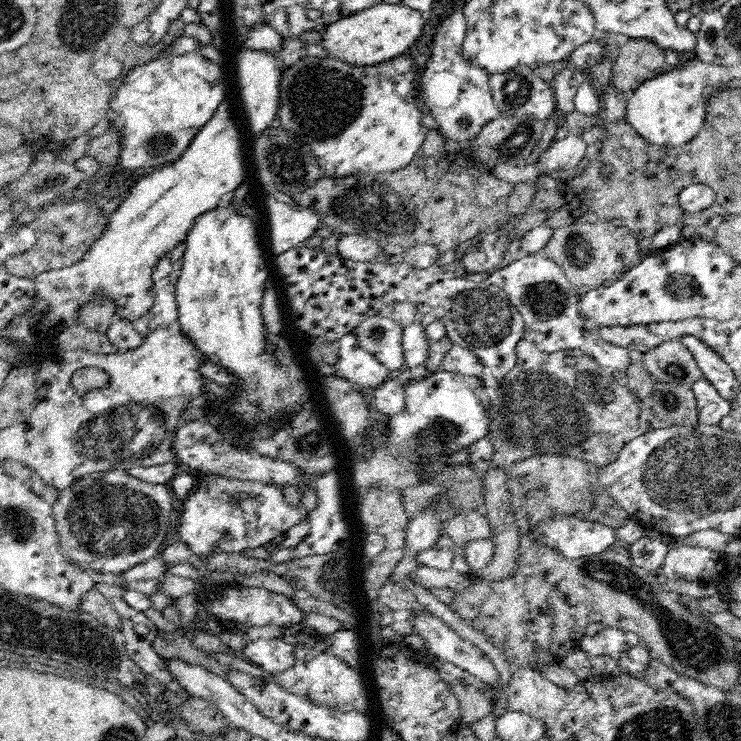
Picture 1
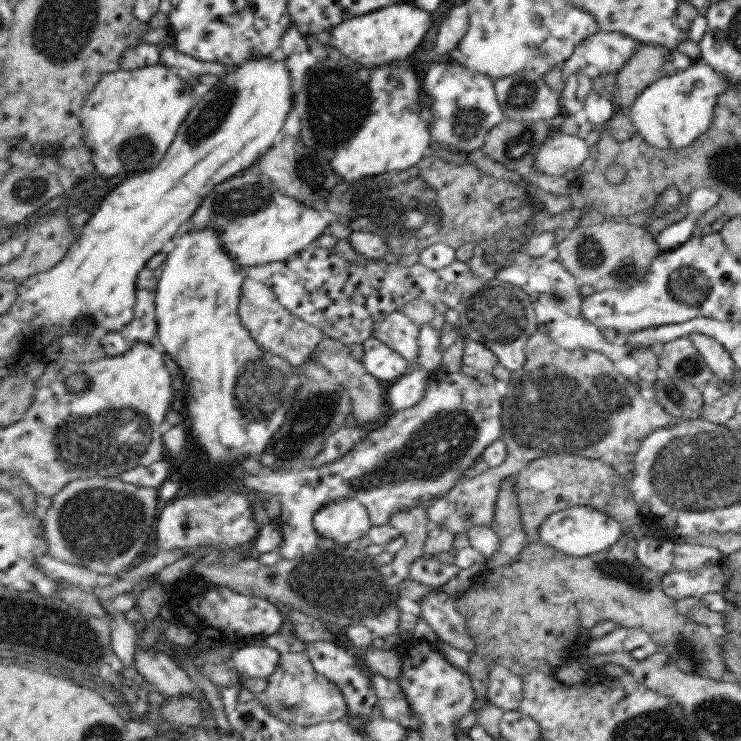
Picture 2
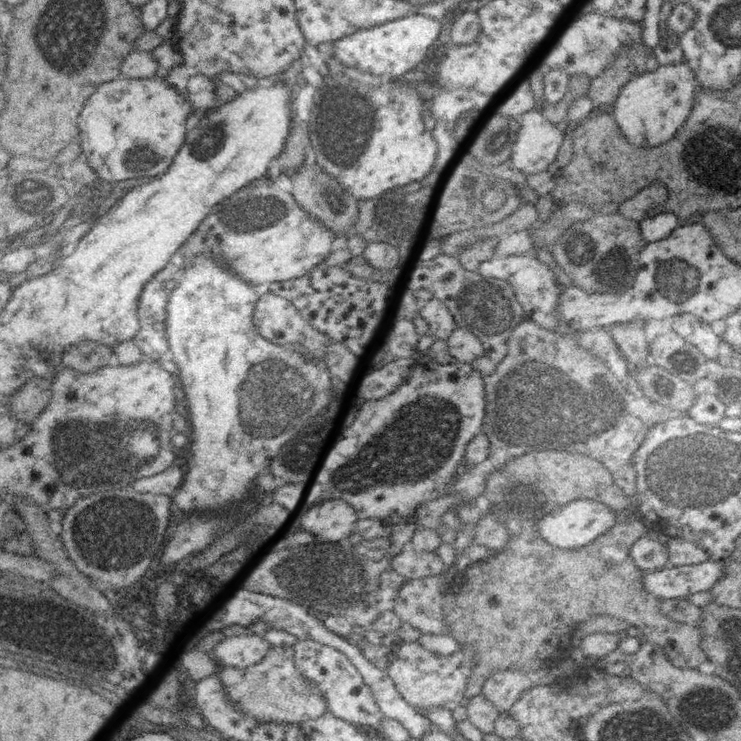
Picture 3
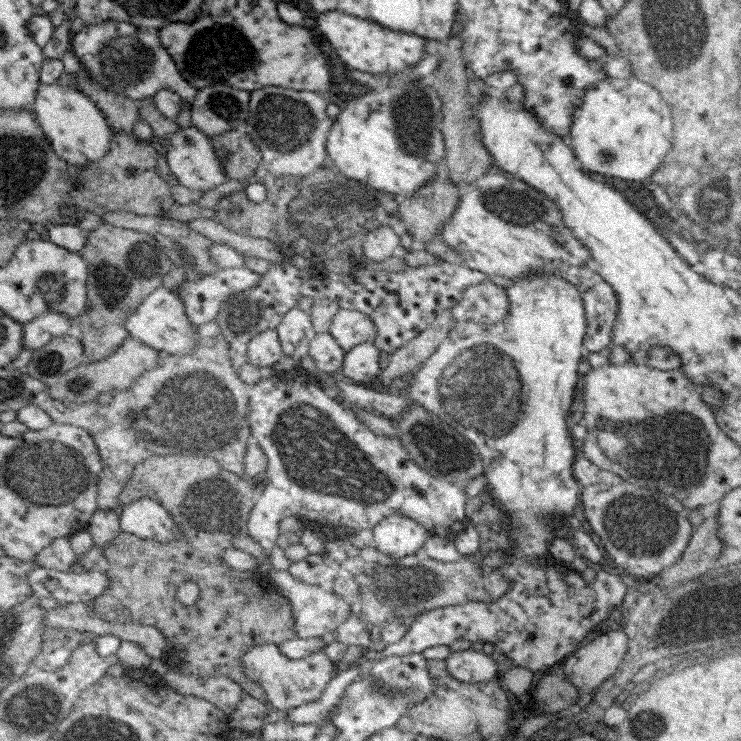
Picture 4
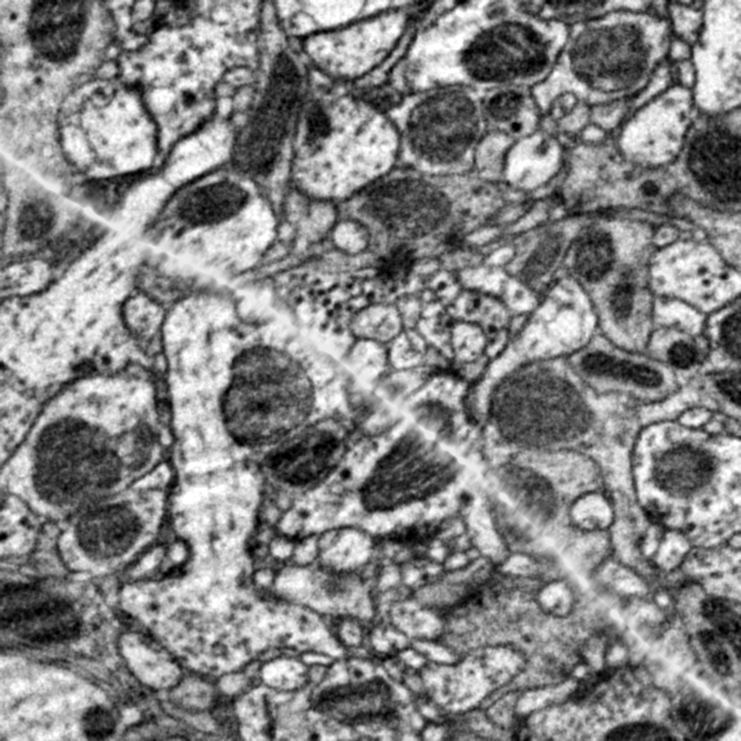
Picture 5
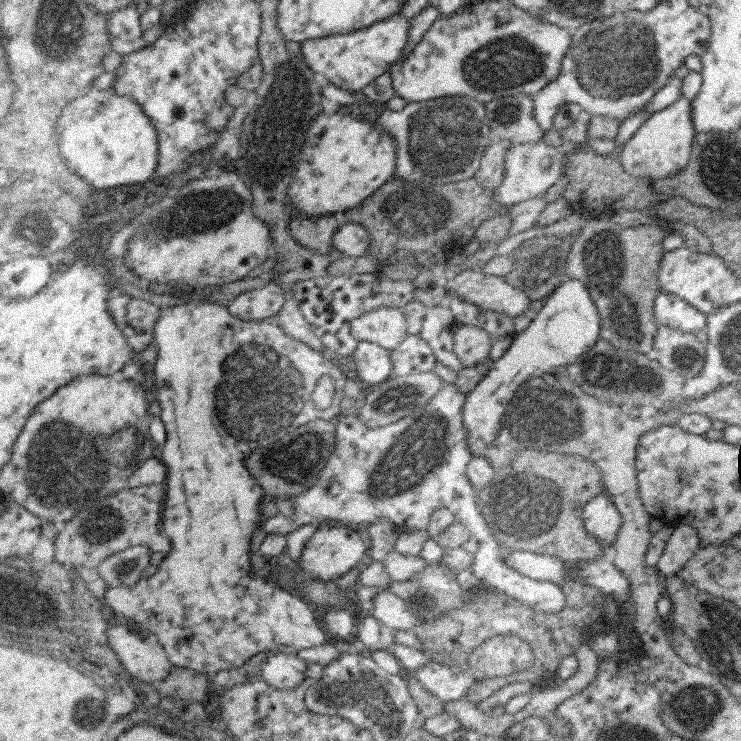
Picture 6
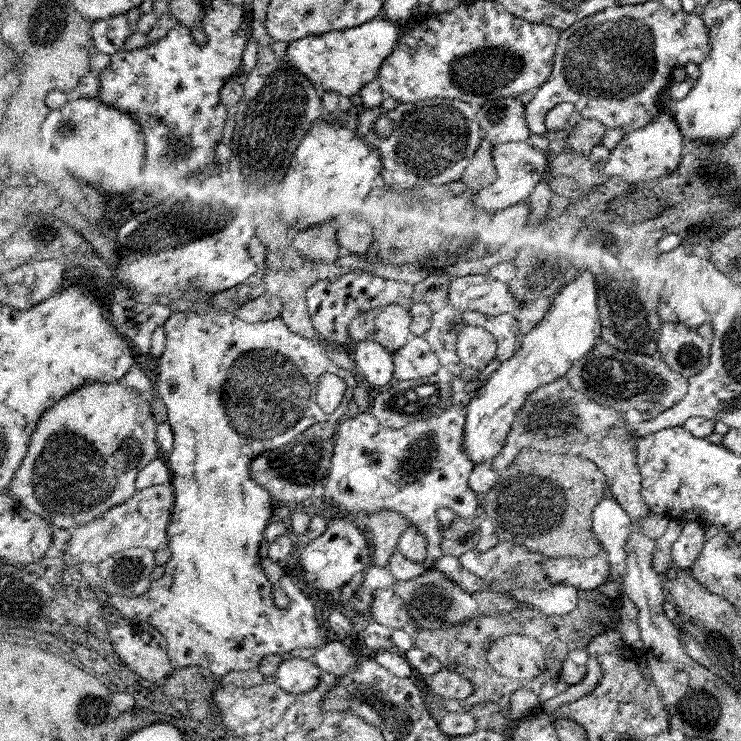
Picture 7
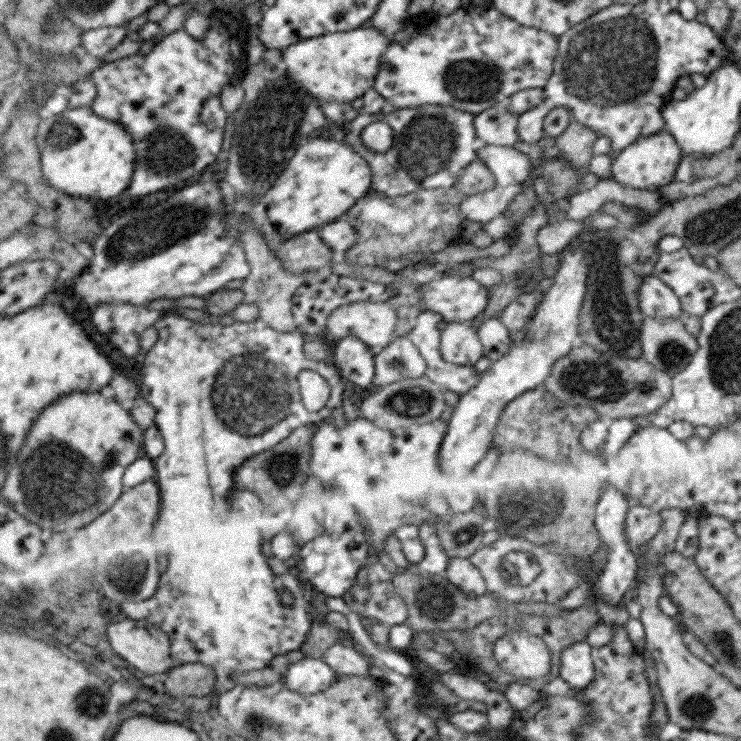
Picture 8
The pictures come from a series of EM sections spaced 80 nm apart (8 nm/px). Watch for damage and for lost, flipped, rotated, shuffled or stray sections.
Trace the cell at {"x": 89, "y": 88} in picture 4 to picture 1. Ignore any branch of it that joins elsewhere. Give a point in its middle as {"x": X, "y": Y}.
{"x": 638, "y": 61}

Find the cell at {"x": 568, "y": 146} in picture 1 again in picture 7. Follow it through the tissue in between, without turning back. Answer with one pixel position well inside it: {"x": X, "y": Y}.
{"x": 520, "y": 168}

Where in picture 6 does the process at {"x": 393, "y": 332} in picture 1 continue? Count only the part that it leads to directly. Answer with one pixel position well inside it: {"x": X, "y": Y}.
{"x": 386, "y": 326}

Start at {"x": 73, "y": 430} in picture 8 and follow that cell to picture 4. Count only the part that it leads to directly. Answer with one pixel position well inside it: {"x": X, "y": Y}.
{"x": 648, "y": 427}

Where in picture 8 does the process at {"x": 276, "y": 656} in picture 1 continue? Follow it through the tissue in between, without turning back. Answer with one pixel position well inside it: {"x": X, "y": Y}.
{"x": 309, "y": 677}

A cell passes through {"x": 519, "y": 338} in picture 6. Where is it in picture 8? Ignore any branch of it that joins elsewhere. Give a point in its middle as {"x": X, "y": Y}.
{"x": 554, "y": 329}

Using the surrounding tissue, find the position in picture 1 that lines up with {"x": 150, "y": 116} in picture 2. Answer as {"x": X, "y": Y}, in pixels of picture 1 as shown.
{"x": 176, "y": 111}

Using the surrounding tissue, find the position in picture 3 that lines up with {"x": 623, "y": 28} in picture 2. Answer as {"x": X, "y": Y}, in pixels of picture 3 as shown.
{"x": 601, "y": 14}

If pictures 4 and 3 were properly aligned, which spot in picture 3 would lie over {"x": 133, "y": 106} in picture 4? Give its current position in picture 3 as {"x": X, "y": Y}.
{"x": 588, "y": 94}

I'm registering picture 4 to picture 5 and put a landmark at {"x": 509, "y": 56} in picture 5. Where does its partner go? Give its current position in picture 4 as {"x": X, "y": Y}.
{"x": 225, "y": 61}

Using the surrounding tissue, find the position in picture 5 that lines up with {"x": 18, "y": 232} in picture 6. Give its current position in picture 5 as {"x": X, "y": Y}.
{"x": 24, "y": 237}

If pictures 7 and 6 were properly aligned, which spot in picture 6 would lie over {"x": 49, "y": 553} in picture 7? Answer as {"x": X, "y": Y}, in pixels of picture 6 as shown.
{"x": 42, "y": 552}

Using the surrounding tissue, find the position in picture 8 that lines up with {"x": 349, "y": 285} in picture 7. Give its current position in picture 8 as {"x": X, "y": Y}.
{"x": 335, "y": 285}

